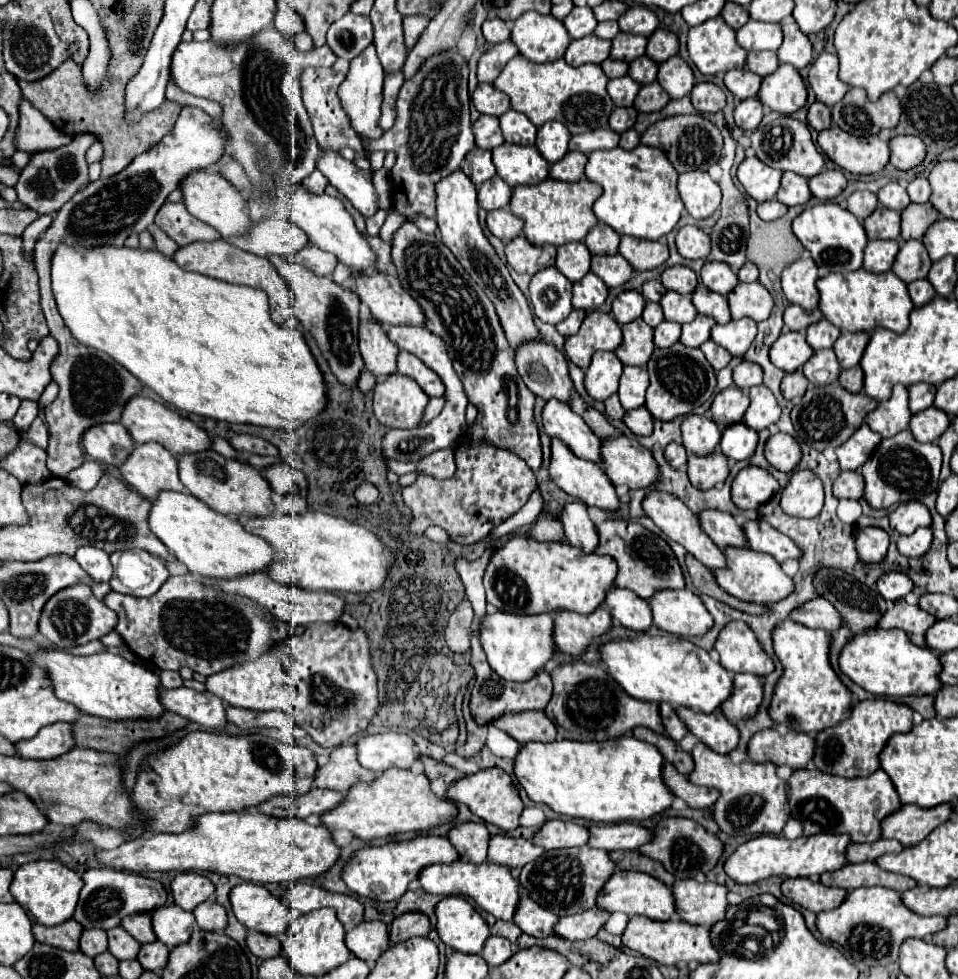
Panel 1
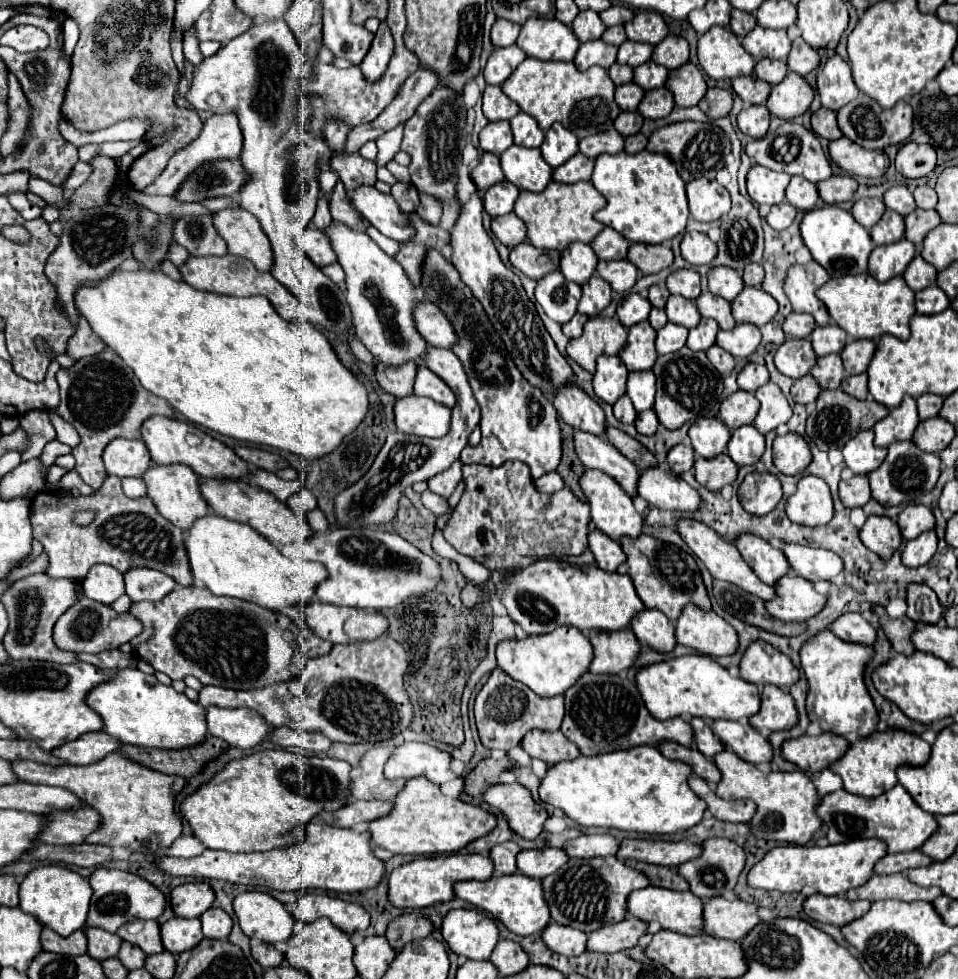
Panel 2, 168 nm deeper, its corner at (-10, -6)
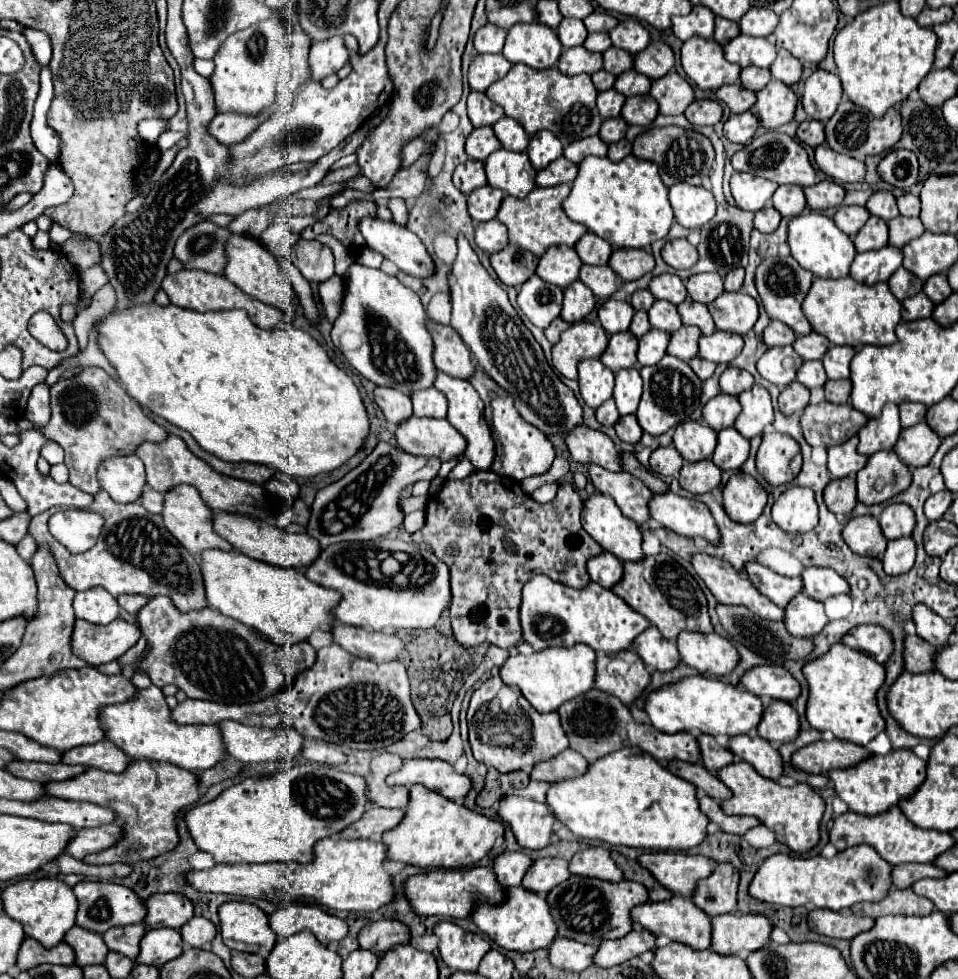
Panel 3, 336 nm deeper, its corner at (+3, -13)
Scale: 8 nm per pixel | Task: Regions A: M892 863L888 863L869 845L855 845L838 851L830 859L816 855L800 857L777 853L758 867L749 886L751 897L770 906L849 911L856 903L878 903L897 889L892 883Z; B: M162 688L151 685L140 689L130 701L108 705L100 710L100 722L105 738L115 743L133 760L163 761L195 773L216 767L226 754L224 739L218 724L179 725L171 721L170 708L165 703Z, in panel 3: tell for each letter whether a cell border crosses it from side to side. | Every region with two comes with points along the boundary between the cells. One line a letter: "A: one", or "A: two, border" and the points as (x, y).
A: one
B: one

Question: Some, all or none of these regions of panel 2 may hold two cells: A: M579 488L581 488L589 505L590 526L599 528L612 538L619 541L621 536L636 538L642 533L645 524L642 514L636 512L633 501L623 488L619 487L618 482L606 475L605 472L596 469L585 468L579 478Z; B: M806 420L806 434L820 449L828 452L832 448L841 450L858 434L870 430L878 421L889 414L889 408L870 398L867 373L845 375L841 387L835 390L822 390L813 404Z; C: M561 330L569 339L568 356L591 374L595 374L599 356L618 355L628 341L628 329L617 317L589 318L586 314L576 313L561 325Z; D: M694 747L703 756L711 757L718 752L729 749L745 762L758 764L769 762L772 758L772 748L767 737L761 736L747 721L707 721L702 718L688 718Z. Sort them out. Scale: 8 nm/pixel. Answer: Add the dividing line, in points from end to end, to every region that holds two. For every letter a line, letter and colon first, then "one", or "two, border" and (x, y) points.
A: one
B: two, border (839, 388), (854, 397), (869, 398)
C: two, border (589, 318), (584, 324), (582, 334), (569, 339)
D: two, border (708, 721), (707, 724), (710, 731), (725, 748)

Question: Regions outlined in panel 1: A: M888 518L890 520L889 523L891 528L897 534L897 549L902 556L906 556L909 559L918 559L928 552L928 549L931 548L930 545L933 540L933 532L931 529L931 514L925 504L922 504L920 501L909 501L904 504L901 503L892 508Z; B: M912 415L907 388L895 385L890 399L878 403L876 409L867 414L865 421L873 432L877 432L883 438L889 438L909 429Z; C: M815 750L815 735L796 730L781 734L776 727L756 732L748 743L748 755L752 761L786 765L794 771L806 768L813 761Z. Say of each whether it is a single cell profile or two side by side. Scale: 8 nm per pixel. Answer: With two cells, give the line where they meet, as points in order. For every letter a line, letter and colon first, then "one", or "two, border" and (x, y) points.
A: two, border (930, 527), (917, 527), (909, 534), (899, 534), (897, 536)
B: one
C: one

